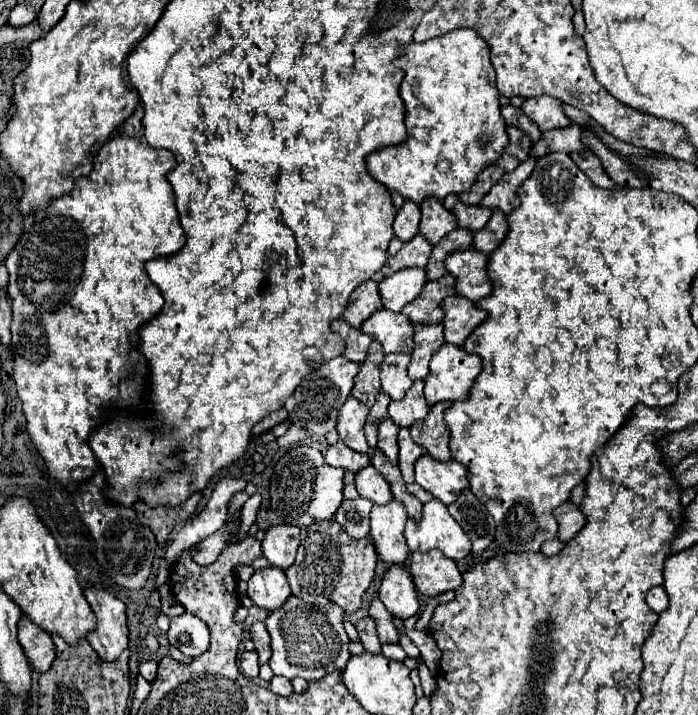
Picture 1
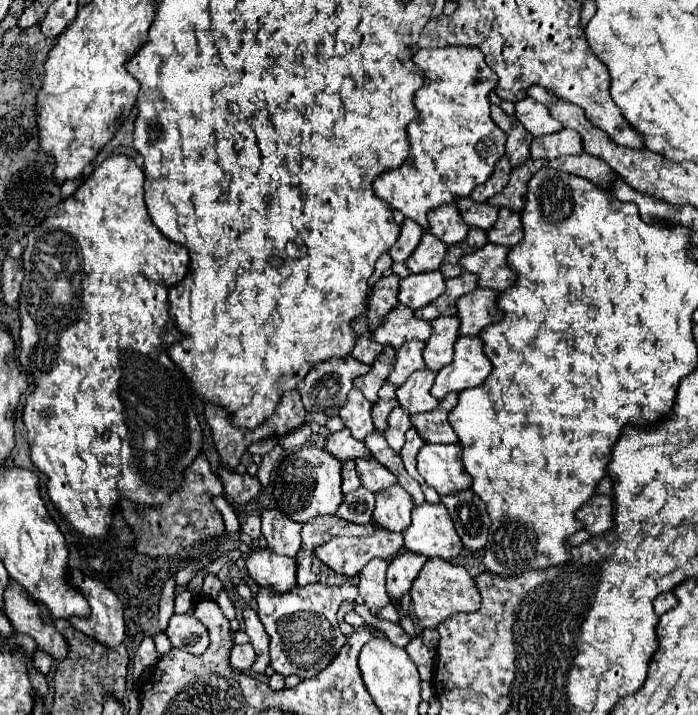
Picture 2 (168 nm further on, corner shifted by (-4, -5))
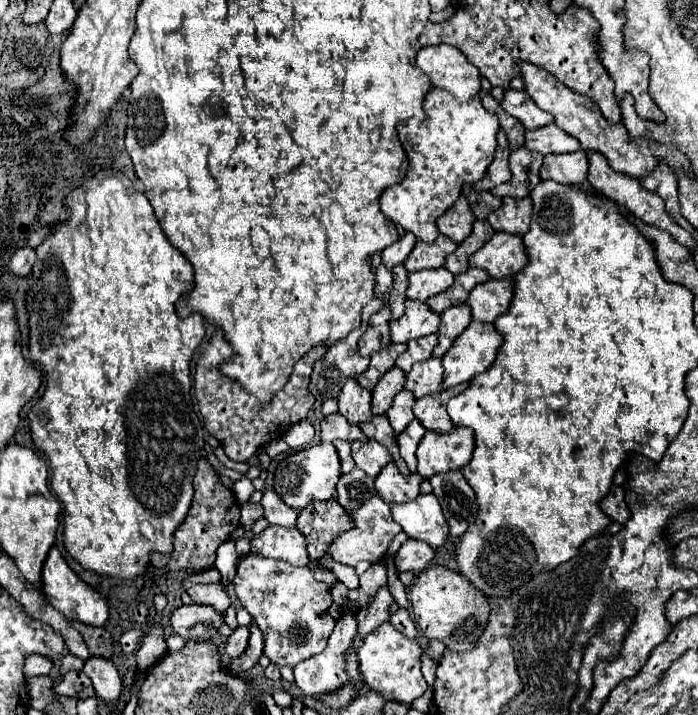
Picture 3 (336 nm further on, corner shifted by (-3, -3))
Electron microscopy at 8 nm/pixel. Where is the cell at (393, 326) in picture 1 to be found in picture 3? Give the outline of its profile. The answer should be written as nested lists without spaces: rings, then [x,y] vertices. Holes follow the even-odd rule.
[[[406,299],[406,313],[390,323],[392,341],[406,343],[430,333],[436,333],[440,325],[440,315],[434,315],[424,301]]]

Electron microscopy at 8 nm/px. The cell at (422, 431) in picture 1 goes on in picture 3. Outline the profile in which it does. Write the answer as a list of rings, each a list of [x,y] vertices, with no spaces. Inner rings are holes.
[[[460,383],[456,387],[450,387],[450,389],[444,389],[440,391],[438,395],[426,395],[422,399],[416,401],[414,405],[414,415],[422,421],[422,425],[426,429],[434,429],[434,431],[440,431],[440,433],[448,433],[454,429],[452,425],[452,419],[450,415],[446,413],[446,403],[462,393],[470,383]]]

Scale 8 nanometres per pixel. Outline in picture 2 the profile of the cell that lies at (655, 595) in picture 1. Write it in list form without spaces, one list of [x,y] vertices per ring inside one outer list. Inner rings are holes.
[[[661,593],[659,597],[655,597],[655,601],[653,601],[653,605],[655,605],[655,609],[657,609],[657,613],[659,615],[663,615],[667,609],[671,609],[671,607],[675,607],[677,605],[677,601],[675,601],[675,597],[673,597],[673,593]]]

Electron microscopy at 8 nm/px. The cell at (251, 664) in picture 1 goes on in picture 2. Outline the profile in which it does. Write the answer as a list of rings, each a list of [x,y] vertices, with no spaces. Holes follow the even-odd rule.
[[[249,643],[233,647],[233,651],[231,651],[231,667],[235,671],[249,673],[253,663],[255,663],[255,651],[253,651],[253,647]]]

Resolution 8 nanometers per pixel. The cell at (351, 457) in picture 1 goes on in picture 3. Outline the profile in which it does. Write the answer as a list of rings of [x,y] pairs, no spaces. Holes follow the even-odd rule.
[[[332,413],[328,417],[324,417],[324,421],[320,423],[322,427],[322,441],[332,443],[334,439],[344,439],[344,441],[362,441],[366,443],[366,435],[362,435],[362,429],[354,423],[350,423],[346,417],[342,417],[340,413]]]

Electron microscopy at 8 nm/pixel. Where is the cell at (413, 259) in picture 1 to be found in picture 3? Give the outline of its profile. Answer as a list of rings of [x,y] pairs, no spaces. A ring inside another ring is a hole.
[[[438,235],[438,239],[434,243],[420,243],[416,241],[416,247],[412,249],[412,253],[406,259],[406,269],[412,271],[420,271],[420,269],[434,269],[434,267],[442,267],[446,255],[456,251],[456,243],[452,239],[448,239],[446,235]]]

